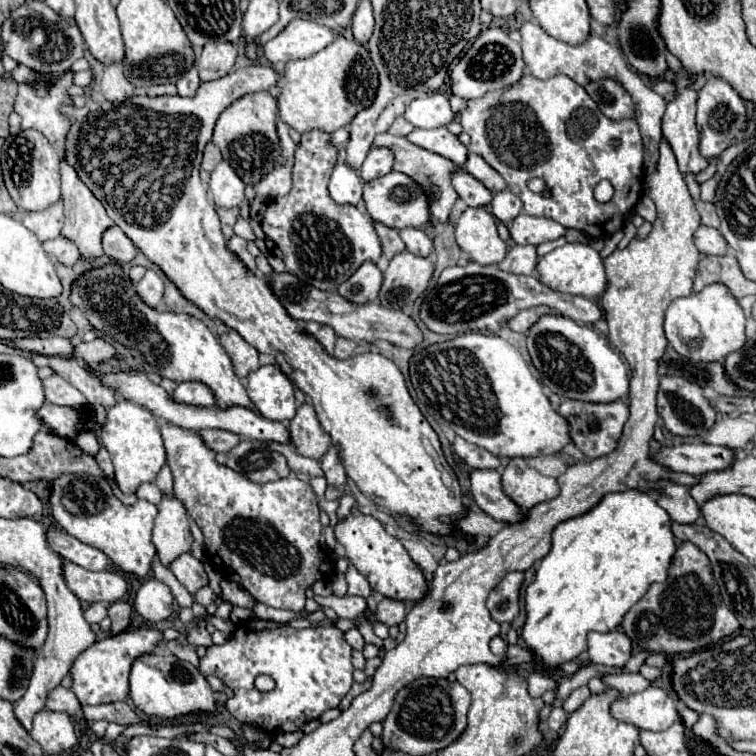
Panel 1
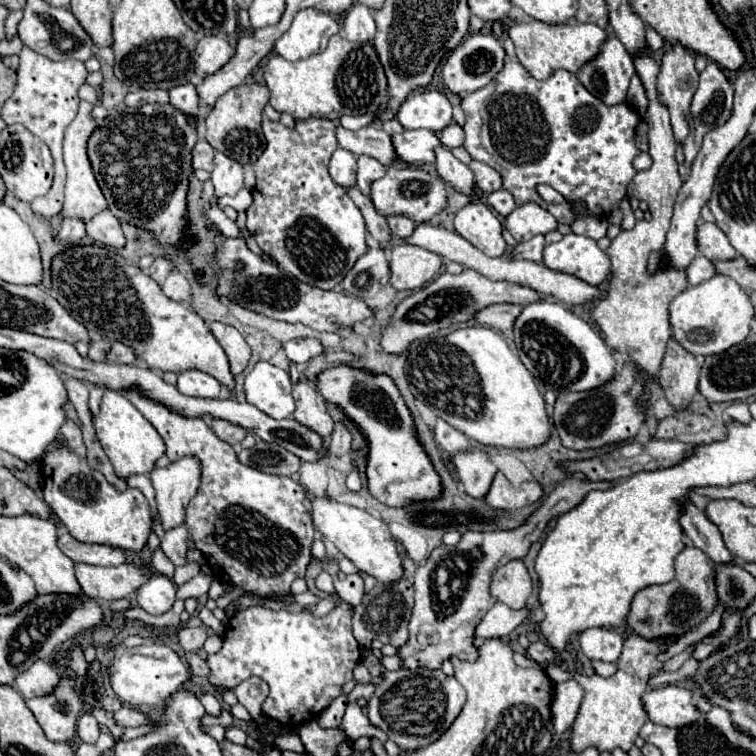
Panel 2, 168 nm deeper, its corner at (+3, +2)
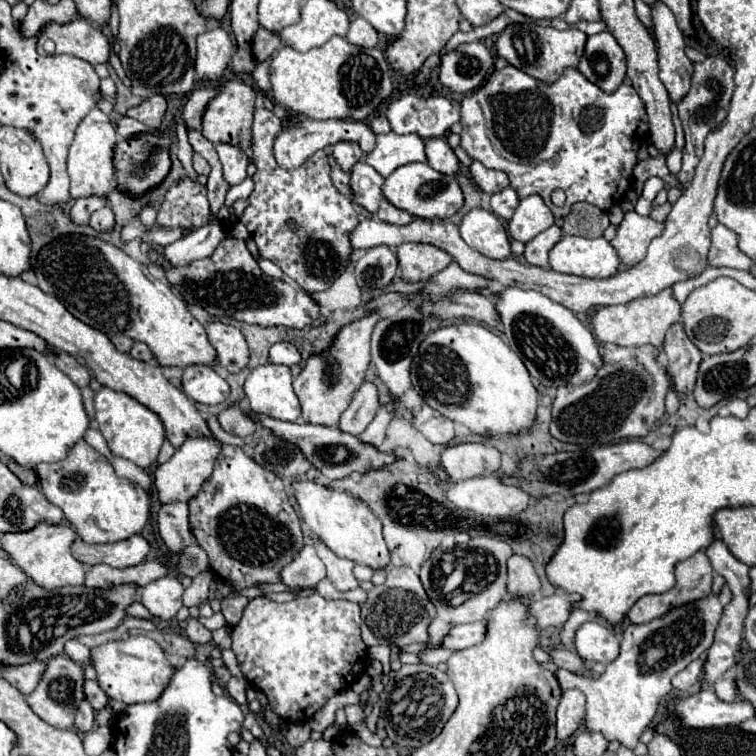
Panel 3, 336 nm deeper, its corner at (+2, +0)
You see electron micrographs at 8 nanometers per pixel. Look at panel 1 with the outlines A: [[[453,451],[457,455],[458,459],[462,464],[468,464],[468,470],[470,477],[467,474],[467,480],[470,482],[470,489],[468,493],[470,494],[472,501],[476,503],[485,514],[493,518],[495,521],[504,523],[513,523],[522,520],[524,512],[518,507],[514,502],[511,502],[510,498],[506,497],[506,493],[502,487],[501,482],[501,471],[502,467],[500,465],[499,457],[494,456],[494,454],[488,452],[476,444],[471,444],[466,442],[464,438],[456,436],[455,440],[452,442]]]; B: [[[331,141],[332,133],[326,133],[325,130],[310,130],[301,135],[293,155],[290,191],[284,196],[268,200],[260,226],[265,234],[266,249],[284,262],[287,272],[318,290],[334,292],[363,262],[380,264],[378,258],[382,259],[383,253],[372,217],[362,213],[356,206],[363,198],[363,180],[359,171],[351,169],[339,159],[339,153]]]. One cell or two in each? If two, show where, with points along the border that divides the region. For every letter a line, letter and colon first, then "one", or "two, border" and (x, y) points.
A: two, border (501, 469), (471, 468), (469, 470)
B: two, border (339, 159), (333, 165), (327, 190), (329, 195), (338, 203), (355, 205)

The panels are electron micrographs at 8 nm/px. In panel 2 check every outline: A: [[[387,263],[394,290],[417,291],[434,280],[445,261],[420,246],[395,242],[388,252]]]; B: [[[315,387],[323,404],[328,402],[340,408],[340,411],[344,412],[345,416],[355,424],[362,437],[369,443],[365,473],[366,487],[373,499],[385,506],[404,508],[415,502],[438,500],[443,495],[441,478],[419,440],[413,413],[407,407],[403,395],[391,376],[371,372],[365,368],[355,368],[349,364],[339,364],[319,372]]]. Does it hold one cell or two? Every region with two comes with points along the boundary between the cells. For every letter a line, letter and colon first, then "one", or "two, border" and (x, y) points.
A: one
B: one

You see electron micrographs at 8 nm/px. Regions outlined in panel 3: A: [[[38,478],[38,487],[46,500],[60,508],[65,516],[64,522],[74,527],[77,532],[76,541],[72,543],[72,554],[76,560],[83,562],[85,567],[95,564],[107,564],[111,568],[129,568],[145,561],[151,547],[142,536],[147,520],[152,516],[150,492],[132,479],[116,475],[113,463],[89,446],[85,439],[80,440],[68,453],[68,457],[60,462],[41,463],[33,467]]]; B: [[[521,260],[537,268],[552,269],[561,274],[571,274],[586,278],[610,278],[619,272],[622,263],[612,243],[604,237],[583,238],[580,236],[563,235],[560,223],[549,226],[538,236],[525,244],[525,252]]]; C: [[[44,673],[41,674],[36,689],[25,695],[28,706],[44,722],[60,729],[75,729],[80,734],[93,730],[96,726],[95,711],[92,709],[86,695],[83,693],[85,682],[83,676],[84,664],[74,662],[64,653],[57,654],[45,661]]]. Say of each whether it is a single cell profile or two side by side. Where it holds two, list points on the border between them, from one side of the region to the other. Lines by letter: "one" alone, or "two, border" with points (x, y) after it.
A: two, border (141, 533), (133, 533), (119, 541), (98, 543), (90, 543), (81, 537), (77, 537)
B: two, border (563, 235), (549, 250), (548, 263), (551, 268)
C: two, border (86, 696), (76, 706), (72, 723), (73, 728)

